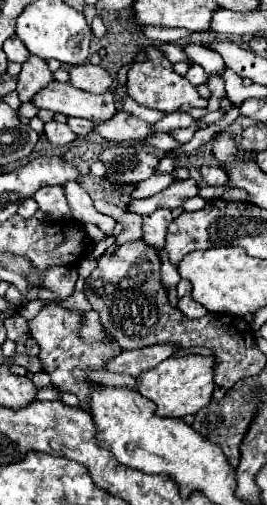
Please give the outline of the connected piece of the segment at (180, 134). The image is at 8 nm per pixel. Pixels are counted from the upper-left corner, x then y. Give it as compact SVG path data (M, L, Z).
M192 123L192 125L188 128L182 128L182 129L173 129L169 133L172 135L172 137L184 144L187 143L192 139L194 136L195 132L199 129L198 123Z

